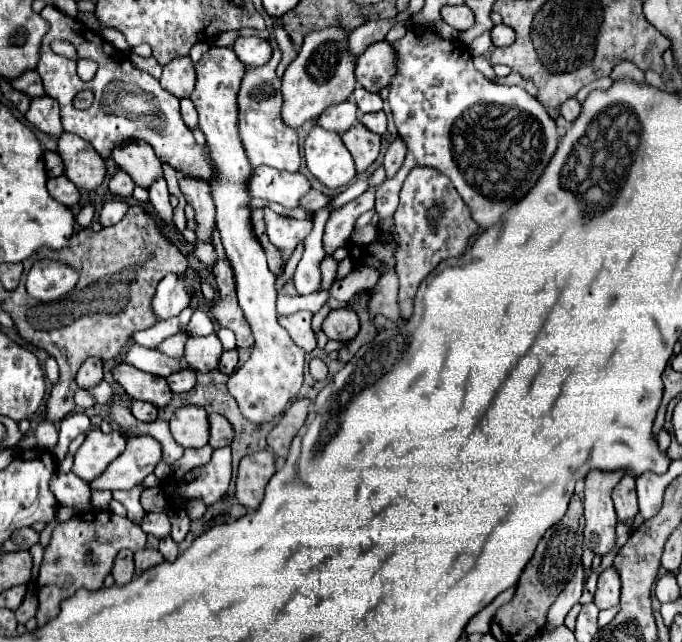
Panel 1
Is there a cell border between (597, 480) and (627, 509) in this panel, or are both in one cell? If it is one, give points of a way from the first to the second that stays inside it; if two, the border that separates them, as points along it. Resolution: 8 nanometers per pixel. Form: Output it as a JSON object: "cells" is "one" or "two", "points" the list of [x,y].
{"cells":"two","points":[[619,520],[611,494],[614,487],[620,482],[620,479],[624,478],[627,472]]}

